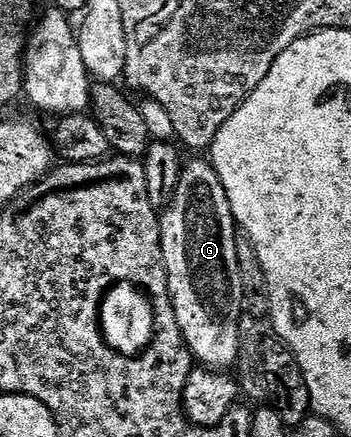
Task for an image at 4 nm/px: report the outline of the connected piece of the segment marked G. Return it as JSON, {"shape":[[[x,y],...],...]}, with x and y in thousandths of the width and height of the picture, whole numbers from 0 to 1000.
{"shape":[[[598,366],[533,368],[516,391],[516,405],[504,419],[504,437],[493,455],[476,467],[473,478],[462,481],[453,499],[453,526],[459,529],[459,565],[464,568],[464,606],[476,616],[476,661],[487,668],[487,691],[504,721],[510,755],[521,762],[521,780],[533,787],[547,819],[581,844],[610,844],[615,849],[647,849],[678,828],[681,822],[681,732],[698,723],[692,714],[692,686],[687,684],[687,638],[675,629],[675,565],[670,545],[675,540],[675,517],[670,494],[658,490],[658,467],[641,446],[641,428],[618,400],[610,378]]]}

